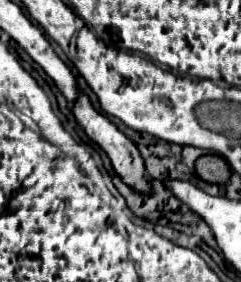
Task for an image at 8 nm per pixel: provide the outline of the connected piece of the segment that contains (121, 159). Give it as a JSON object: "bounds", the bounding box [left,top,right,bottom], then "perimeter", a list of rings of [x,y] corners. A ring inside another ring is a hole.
{"bounds":[73,94,153,194],"perimeter":[[[83,94],[79,96],[79,100],[73,104],[73,114],[75,114],[77,122],[81,124],[81,128],[85,130],[85,134],[87,134],[93,142],[97,142],[97,144],[107,152],[115,174],[117,174],[129,188],[133,188],[133,190],[139,192],[139,194],[149,194],[149,192],[153,192],[151,180],[145,178],[145,164],[143,164],[143,158],[141,158],[137,146],[135,146],[123,132],[119,132],[115,124],[111,124],[105,116],[101,116],[101,114],[91,106],[91,102],[89,102],[87,96],[83,96]]]}

